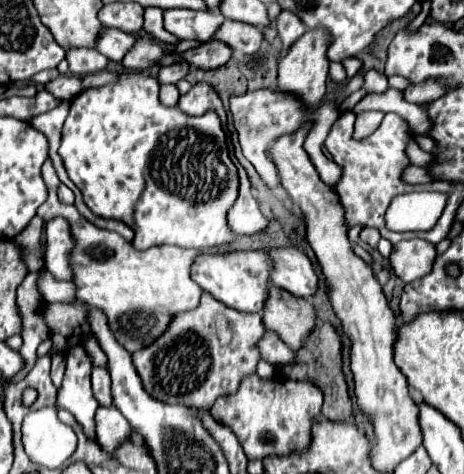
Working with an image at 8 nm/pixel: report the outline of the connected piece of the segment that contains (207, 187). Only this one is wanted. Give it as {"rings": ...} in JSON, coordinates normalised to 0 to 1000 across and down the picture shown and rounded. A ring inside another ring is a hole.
{"rings":[[[261,148],[252,156],[248,173],[239,173],[231,181],[213,181],[205,190],[192,186],[192,190],[179,190],[175,198],[166,198],[153,211],[153,232],[149,232],[149,245],[144,245],[140,266],[136,266],[127,329],[131,329],[136,346],[140,346],[140,354],[149,354],[149,376],[179,405],[183,430],[209,456],[261,464],[261,468],[278,473],[291,485],[287,519],[295,527],[317,527],[325,519],[347,519],[347,515],[377,515],[377,519],[390,519],[390,523],[420,523],[420,527],[455,527],[455,523],[468,523],[476,515],[494,515],[506,502],[506,494],[498,489],[498,481],[489,473],[489,447],[494,447],[494,439],[506,430],[506,422],[515,414],[515,363],[511,363],[511,350],[502,346],[502,338],[494,333],[485,278],[476,270],[468,236],[450,232],[438,245],[407,245],[394,232],[386,232],[381,224],[351,224],[343,215],[343,173],[338,173],[338,165],[330,165],[321,156]]]}

